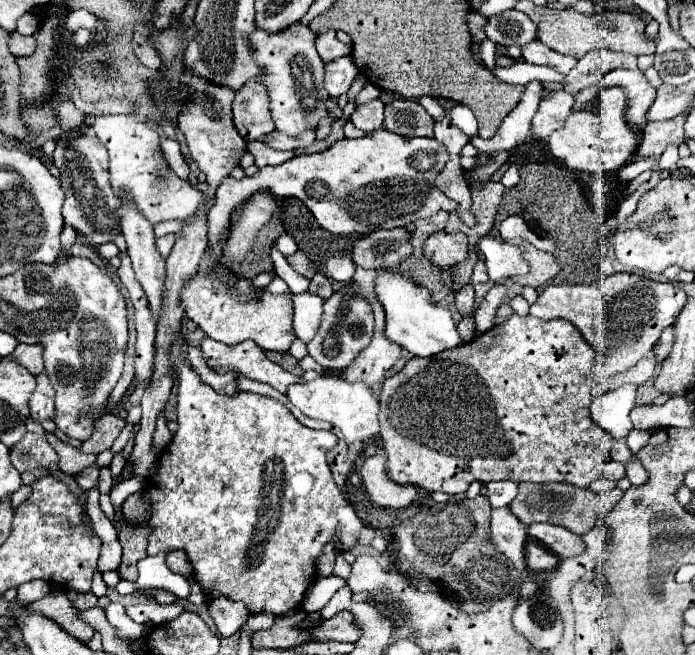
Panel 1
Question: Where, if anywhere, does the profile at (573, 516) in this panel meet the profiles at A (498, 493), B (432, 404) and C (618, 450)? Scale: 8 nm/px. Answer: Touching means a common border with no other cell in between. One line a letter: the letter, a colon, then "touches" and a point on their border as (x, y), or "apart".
A: touches (515, 495)
B: touches (555, 481)
C: apart

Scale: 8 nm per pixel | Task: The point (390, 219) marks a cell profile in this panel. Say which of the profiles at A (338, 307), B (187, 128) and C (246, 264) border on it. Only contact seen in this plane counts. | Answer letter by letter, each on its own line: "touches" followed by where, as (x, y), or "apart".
A: apart
B: touches (219, 184)
C: touches (262, 191)

